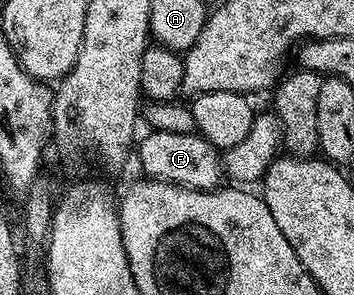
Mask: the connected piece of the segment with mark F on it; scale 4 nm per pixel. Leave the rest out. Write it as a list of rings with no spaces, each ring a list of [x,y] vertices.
[[[148,131],[148,136],[137,144],[142,175],[152,180],[164,180],[166,184],[180,184],[183,188],[196,188],[210,192],[220,187],[223,175],[223,161],[220,149],[215,148],[203,136],[191,133],[169,133]]]

